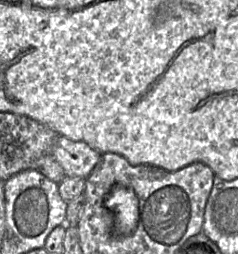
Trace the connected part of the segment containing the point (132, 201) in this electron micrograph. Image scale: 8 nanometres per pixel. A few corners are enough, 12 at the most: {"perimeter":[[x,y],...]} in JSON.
{"perimeter":[[116,186],[105,198],[116,233],[131,235],[139,200],[131,188]]}

